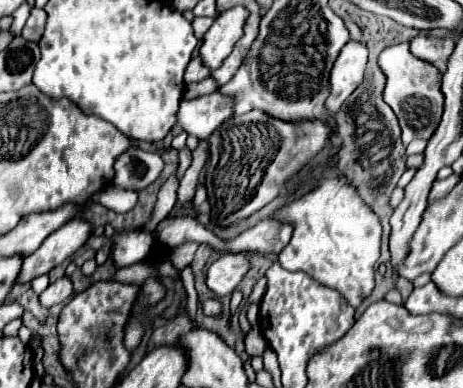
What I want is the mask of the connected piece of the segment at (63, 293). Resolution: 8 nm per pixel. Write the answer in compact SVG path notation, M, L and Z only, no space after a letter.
M63 277L63 279L59 279L57 283L49 285L49 287L39 295L39 301L41 301L41 303L63 303L63 301L67 301L67 299L71 297L71 293L73 293L71 281L69 281L67 277Z

